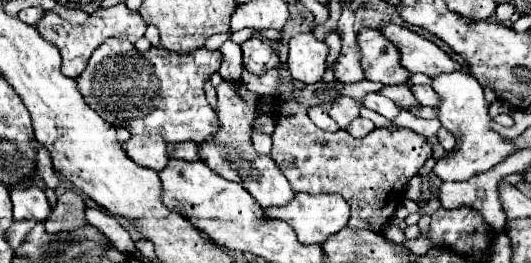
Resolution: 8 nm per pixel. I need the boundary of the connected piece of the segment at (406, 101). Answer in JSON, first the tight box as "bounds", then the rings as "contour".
{"bounds":[380,84,420,110],"contour":[[[404,84],[404,86],[384,86],[384,88],[380,90],[380,94],[388,96],[396,106],[400,106],[400,108],[404,108],[404,110],[420,108],[420,106],[418,106],[418,100],[414,98],[412,90],[410,90],[406,84]]]}

